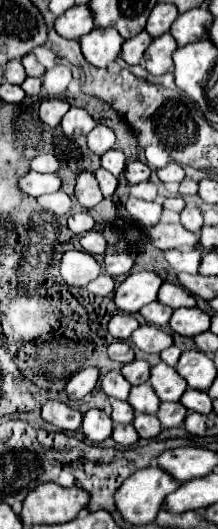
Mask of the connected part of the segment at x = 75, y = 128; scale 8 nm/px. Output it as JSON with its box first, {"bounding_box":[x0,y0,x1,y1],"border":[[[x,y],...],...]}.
{"bounding_box":[61,108,97,134],"border":[[[71,108],[61,120],[61,128],[65,134],[89,134],[95,124],[97,122],[83,108]]]}

